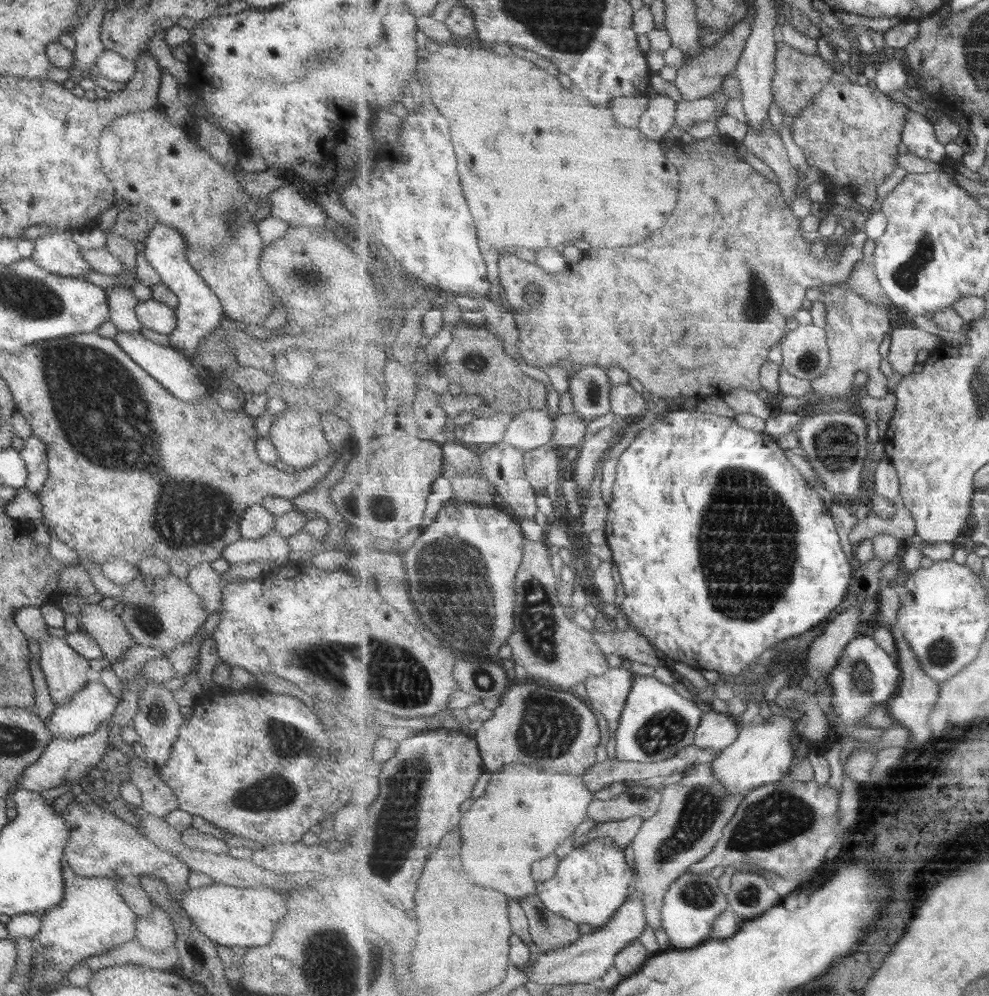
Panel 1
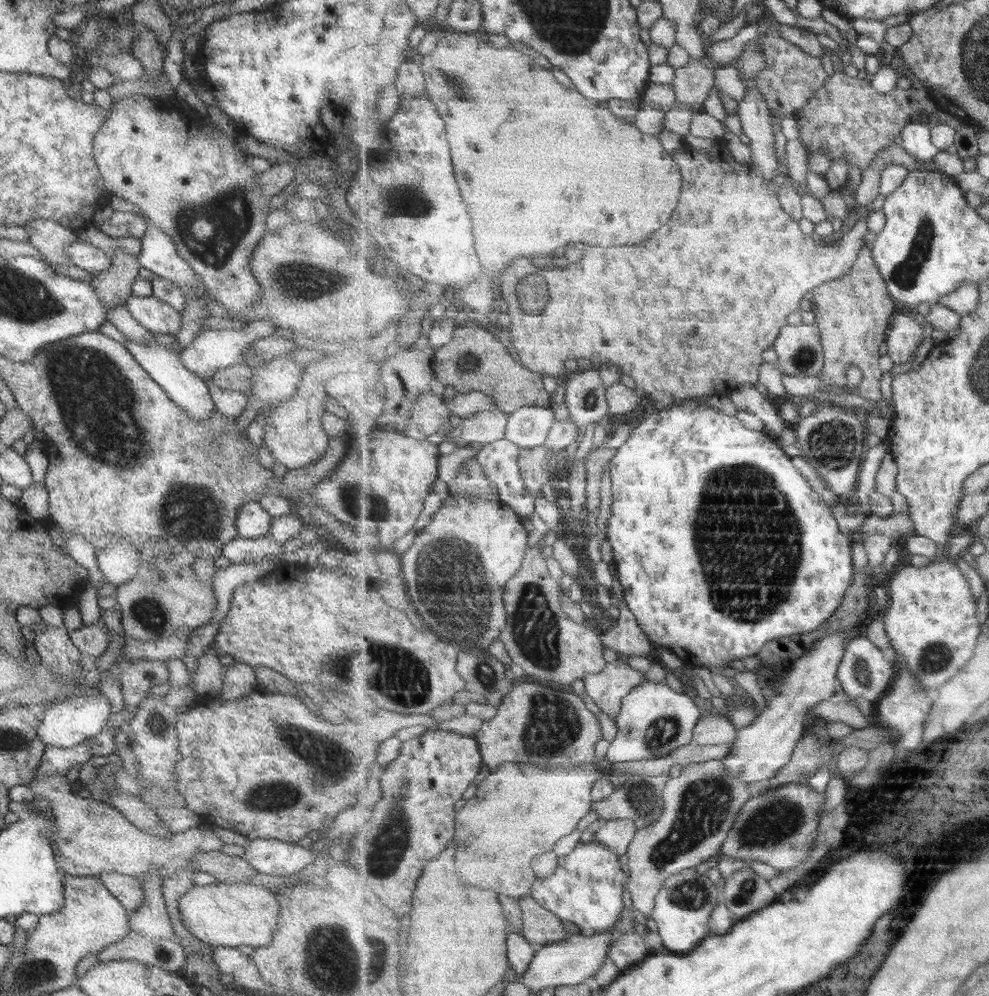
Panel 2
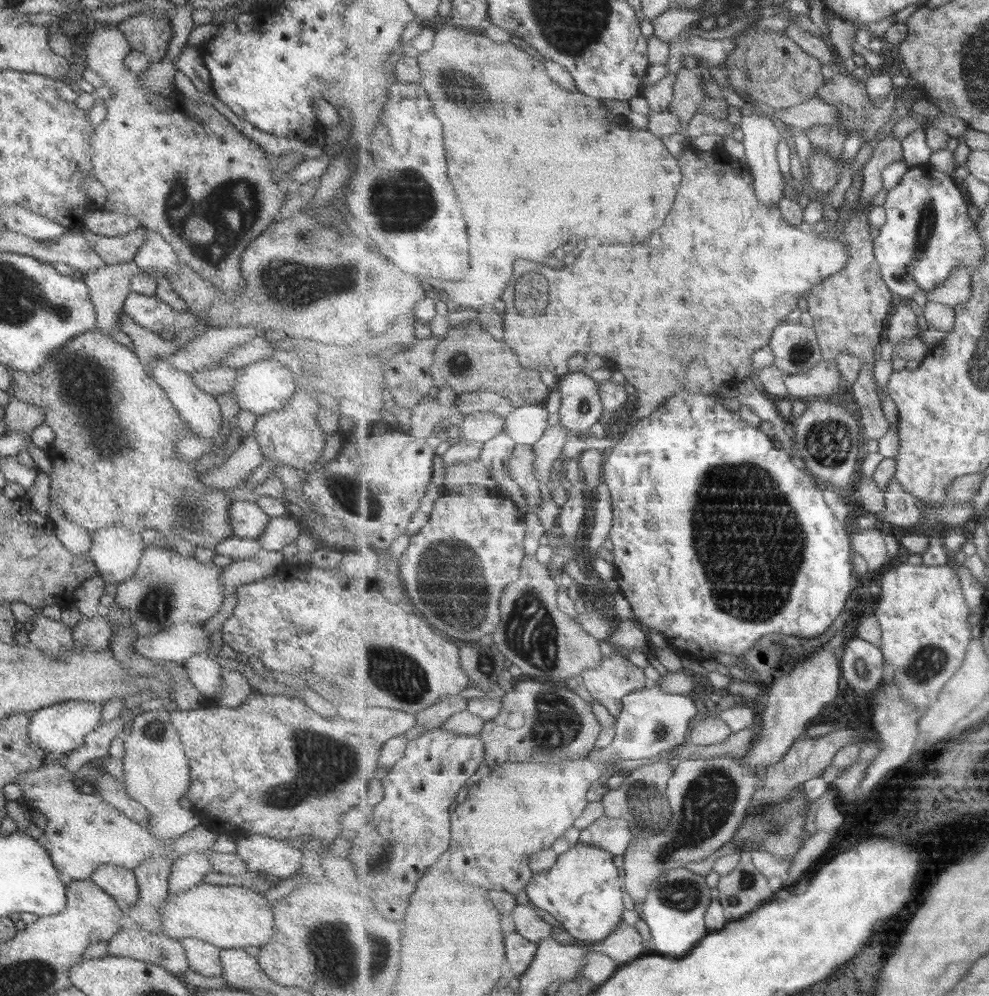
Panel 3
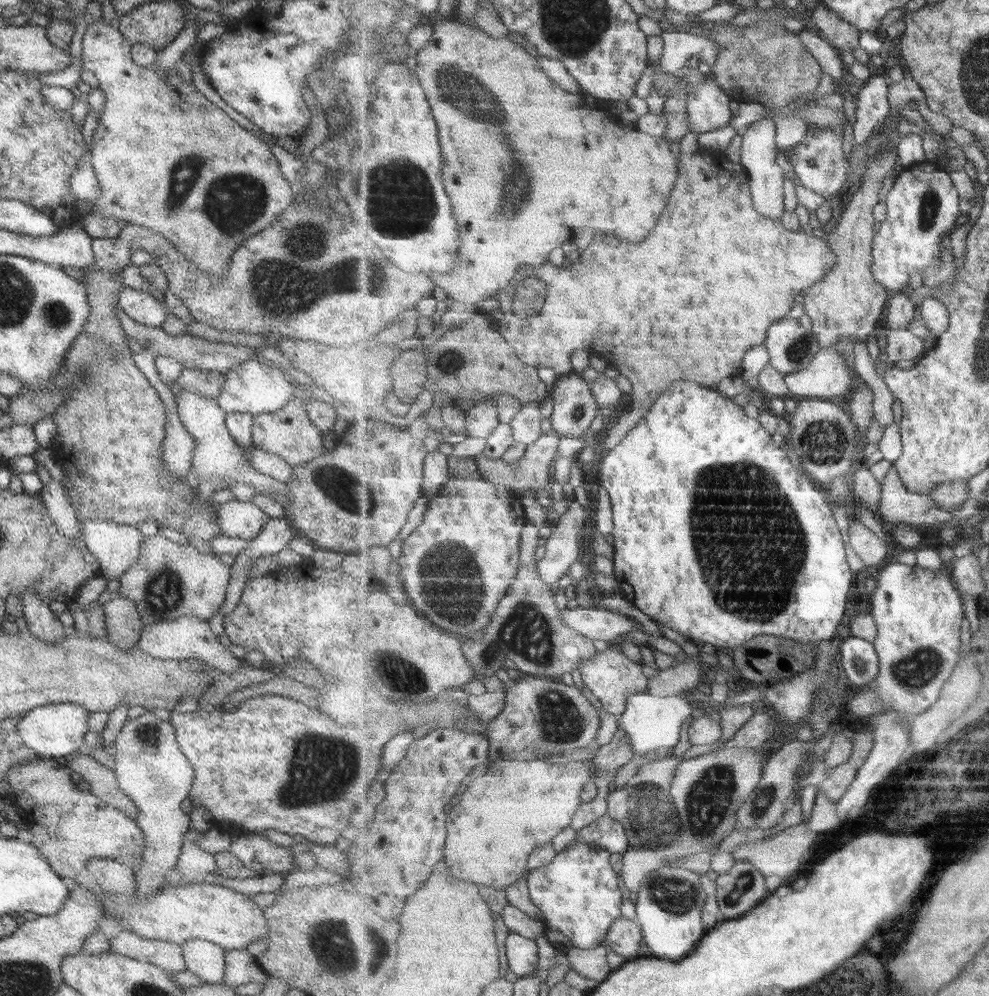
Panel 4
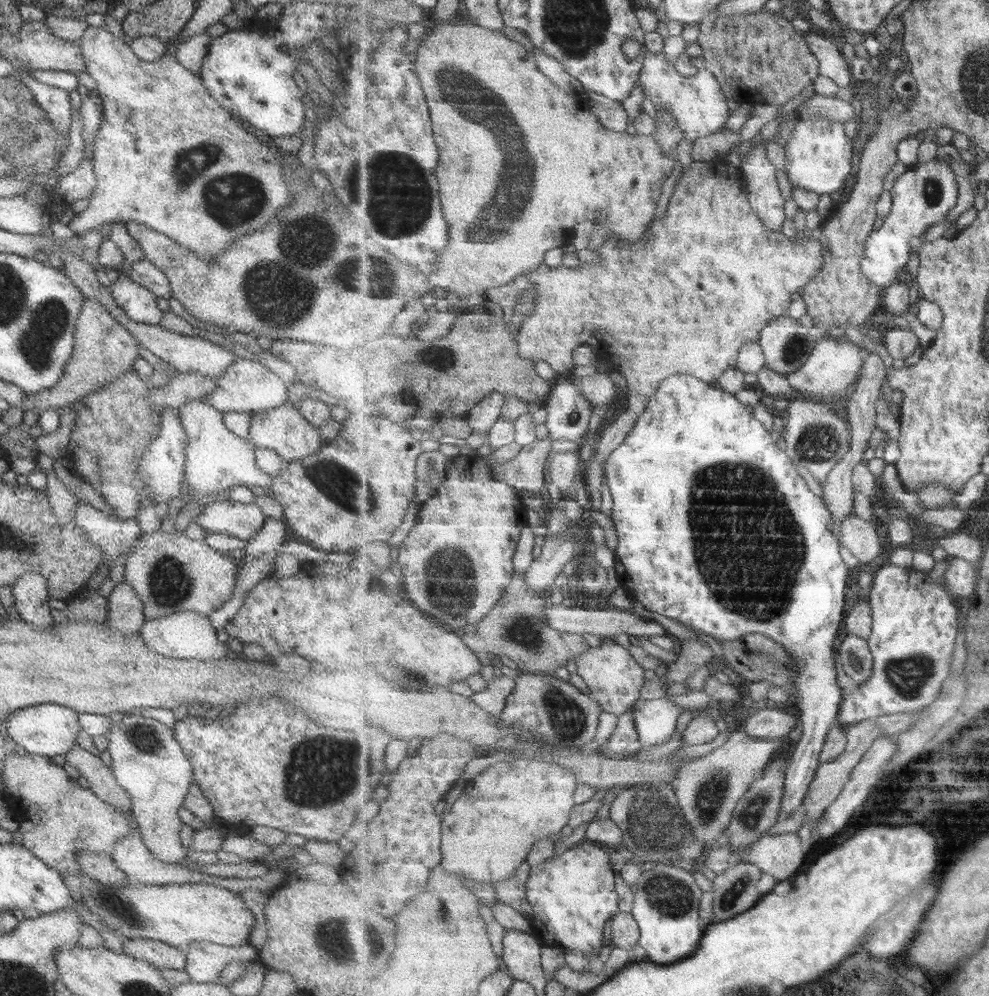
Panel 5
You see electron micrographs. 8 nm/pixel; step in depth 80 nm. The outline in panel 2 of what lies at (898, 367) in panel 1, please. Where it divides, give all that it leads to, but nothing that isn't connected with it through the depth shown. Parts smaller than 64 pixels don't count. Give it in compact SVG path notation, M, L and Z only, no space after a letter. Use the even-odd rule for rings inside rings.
M896 313L886 334L888 353L896 364L907 362L923 344L925 332L915 319L915 313Z

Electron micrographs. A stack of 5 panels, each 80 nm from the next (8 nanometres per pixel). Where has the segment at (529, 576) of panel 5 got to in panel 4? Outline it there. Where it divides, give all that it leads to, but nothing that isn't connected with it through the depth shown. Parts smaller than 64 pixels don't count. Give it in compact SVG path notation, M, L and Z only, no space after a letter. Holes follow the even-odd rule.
M570 500L567 511L560 517L552 517L555 530L547 539L546 553L536 567L539 576L555 588L559 580L569 574L569 568L581 556L579 536L585 526L585 506L577 500Z

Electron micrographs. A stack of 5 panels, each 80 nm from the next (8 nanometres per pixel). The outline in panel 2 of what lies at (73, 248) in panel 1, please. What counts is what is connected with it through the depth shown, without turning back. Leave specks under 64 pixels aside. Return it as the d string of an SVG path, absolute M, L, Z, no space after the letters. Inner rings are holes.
M37 218L25 223L23 227L28 229L29 241L39 251L43 263L71 264L64 248L77 241L75 230L60 226L54 221Z

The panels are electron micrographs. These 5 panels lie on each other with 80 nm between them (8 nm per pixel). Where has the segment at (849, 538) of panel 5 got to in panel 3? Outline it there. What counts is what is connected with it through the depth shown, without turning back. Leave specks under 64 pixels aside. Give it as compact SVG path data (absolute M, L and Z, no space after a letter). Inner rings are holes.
M861 529L853 535L853 548L862 557L868 570L879 570L888 563L887 544L879 529Z

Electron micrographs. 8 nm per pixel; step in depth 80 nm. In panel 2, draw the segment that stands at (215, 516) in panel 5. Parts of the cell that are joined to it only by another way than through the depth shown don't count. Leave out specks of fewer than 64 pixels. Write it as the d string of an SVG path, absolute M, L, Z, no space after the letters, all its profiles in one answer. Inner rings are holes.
M248 501L241 505L235 519L235 528L241 538L252 539L267 534L270 516L257 502Z

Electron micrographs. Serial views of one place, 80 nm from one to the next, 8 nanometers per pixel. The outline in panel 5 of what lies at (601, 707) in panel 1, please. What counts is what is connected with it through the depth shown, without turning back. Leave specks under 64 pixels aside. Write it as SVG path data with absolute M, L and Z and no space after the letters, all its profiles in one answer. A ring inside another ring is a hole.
M603 639L598 647L590 647L585 654L575 660L575 663L577 673L589 688L590 695L600 702L604 712L619 717L633 708L641 699L641 691L646 681L646 668L631 656L627 648L623 648L614 640Z

